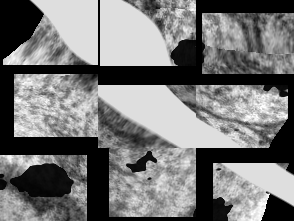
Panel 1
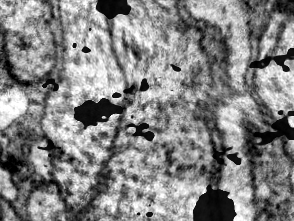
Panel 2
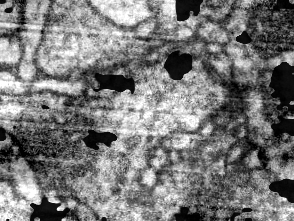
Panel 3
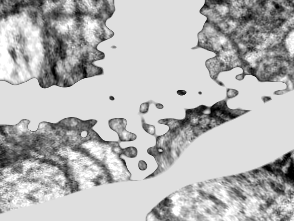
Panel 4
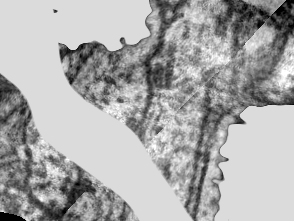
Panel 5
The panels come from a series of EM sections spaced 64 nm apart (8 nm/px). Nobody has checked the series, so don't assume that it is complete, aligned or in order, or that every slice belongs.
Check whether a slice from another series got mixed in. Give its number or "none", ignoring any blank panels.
3

